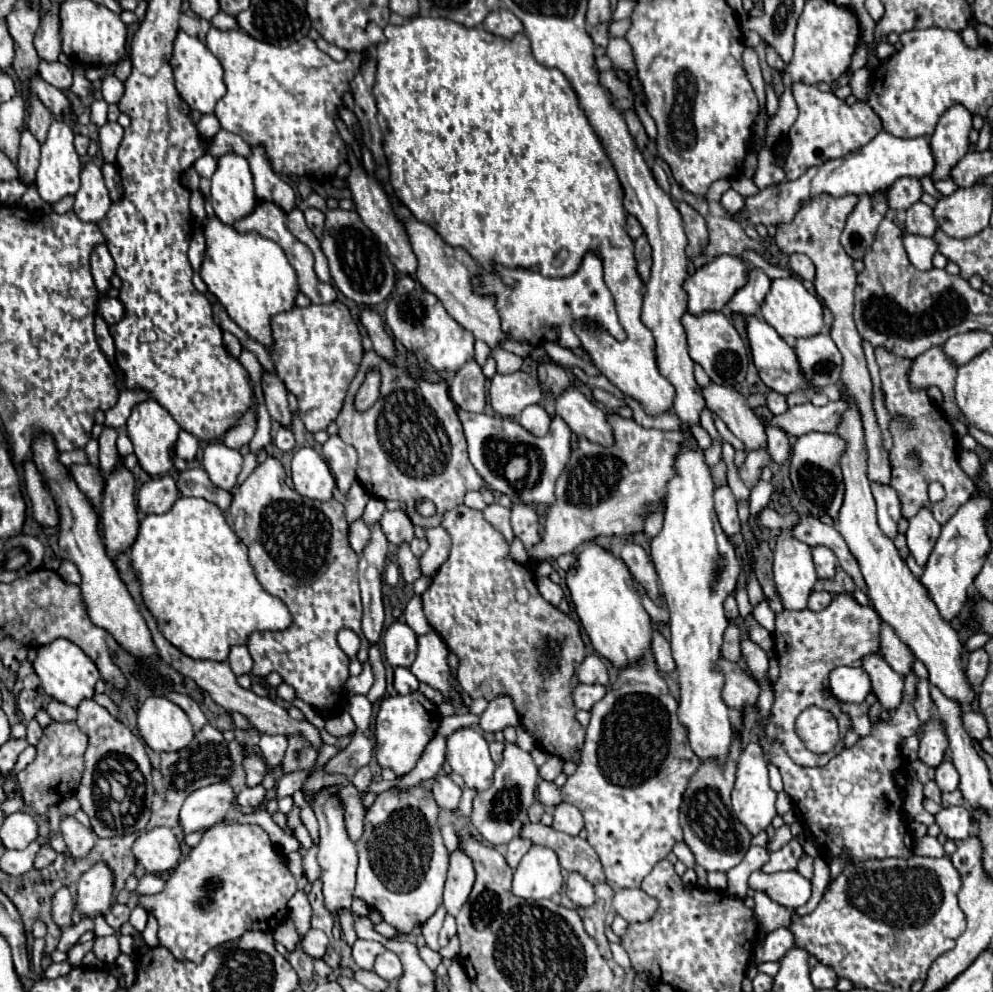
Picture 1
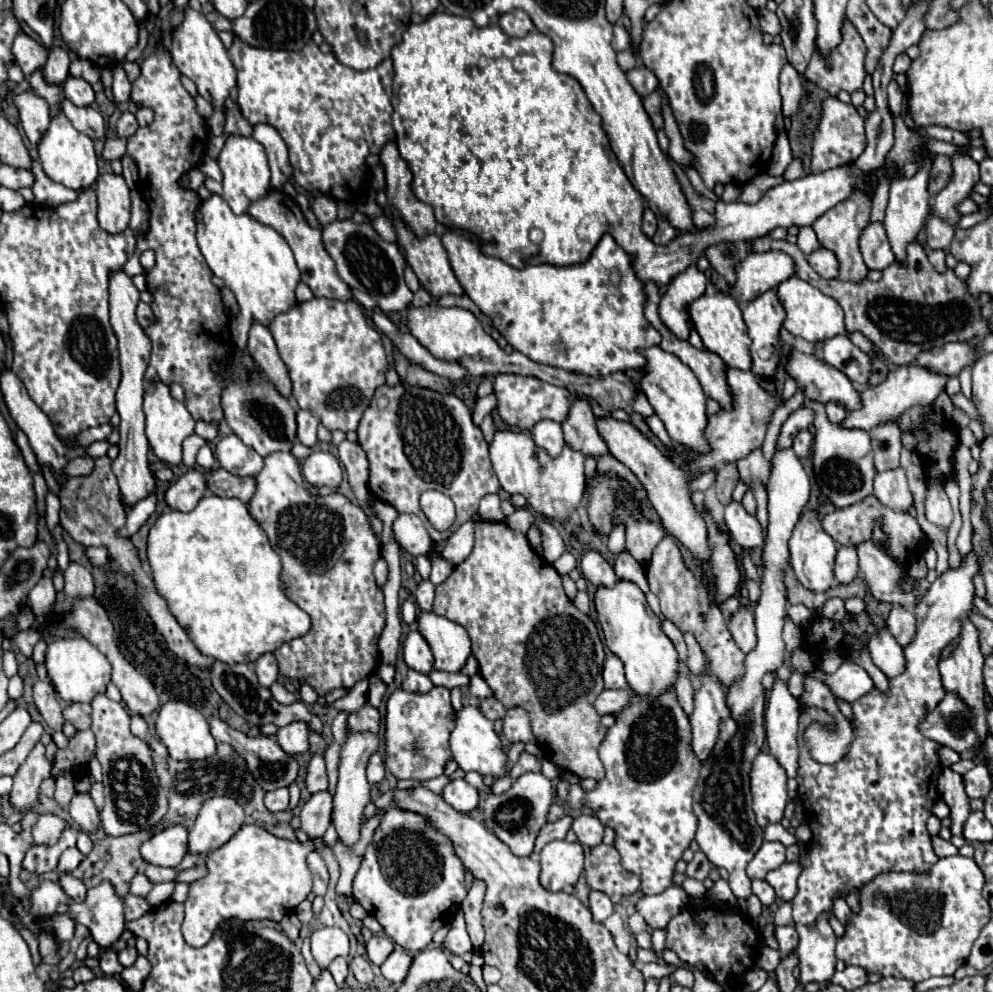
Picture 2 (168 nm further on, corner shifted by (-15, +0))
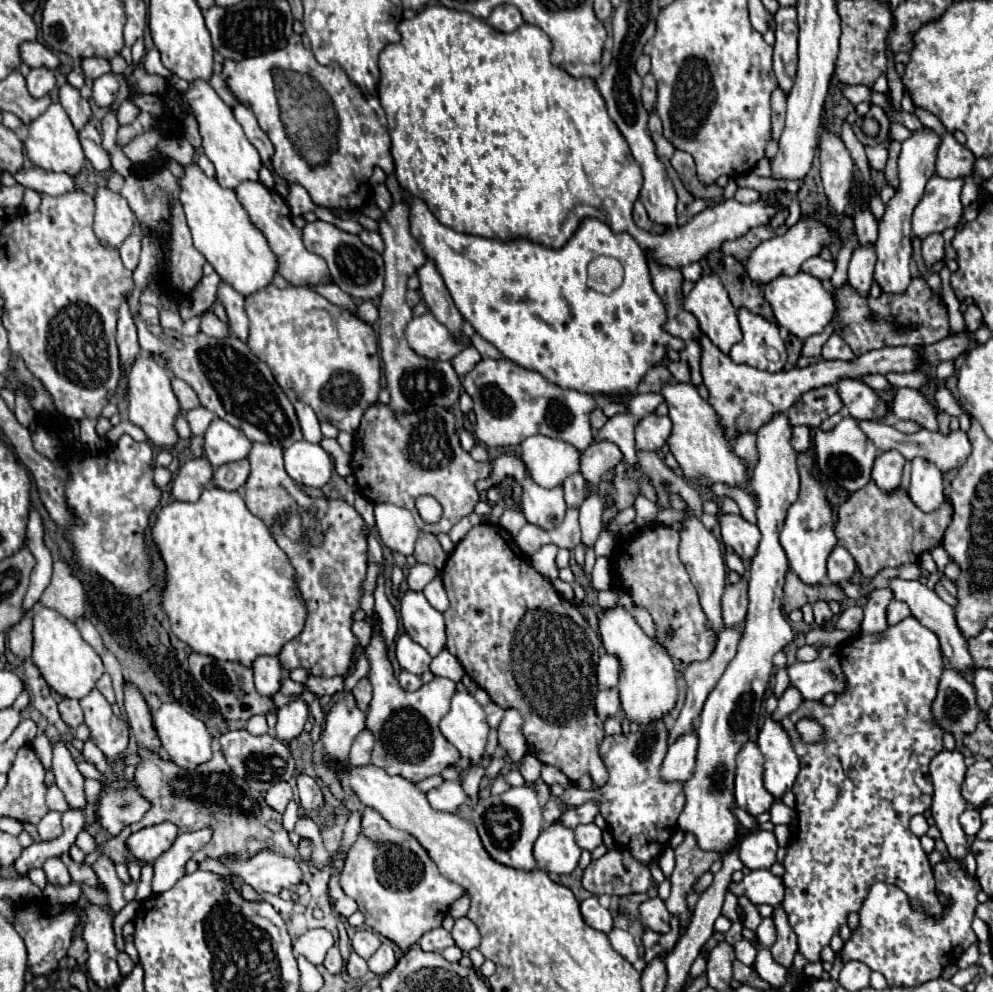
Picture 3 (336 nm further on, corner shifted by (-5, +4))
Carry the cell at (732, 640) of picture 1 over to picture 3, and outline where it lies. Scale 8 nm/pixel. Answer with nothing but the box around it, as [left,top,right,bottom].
[722,577,748,627]

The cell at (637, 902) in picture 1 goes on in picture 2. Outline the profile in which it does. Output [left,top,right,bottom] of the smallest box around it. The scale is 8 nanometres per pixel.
[636,885,688,929]

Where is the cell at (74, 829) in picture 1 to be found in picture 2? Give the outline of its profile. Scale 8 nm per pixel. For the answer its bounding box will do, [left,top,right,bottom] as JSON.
[70,793,100,833]

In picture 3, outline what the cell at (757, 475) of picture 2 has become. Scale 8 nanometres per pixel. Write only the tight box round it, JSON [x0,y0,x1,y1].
[734,433,758,471]

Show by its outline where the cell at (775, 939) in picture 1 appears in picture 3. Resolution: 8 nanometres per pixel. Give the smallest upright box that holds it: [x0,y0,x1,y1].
[756,917,776,947]

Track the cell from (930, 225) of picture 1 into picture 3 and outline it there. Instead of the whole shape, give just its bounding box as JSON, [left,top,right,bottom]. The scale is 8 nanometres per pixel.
[922,233,944,267]

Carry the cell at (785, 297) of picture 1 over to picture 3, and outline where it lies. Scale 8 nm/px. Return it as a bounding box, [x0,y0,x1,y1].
[764,271,834,339]

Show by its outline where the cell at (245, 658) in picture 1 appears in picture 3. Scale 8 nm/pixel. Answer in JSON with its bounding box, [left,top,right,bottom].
[252,657,282,697]

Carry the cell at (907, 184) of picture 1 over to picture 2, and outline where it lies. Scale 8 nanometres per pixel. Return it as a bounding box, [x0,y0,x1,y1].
[928,155,952,195]

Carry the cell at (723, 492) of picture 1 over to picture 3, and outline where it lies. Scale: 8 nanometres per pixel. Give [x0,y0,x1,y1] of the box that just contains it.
[720,515,760,561]

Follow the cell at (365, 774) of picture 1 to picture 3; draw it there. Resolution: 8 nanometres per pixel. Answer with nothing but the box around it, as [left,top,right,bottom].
[348,729,374,765]

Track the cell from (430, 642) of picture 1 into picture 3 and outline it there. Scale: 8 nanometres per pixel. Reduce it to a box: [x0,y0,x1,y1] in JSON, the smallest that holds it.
[400,591,446,657]

